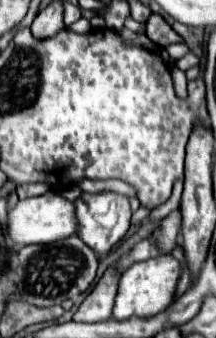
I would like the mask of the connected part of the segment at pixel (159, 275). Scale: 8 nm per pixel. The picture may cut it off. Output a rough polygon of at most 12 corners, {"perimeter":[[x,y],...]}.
{"perimeter":[[180,261],[134,263],[120,279],[112,317],[150,317],[176,297]]}

